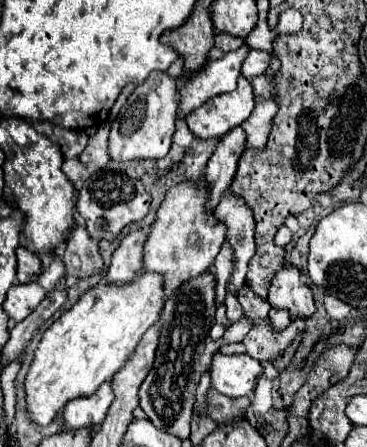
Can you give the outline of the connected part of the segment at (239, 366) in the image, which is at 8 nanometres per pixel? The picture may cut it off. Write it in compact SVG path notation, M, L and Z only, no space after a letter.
M216 352L210 364L210 384L214 390L240 398L252 394L256 386L256 378L262 374L262 366L258 360L248 354L220 354Z

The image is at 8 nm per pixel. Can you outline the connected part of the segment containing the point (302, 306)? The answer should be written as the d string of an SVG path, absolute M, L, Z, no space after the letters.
M286 264L276 272L268 300L274 308L290 310L292 318L306 318L316 312L312 288L302 280L302 272L292 264Z

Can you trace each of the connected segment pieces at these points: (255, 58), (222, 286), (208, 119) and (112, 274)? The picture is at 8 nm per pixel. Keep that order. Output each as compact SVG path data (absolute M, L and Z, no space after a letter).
M250 50L248 56L246 56L244 62L242 62L242 74L244 74L246 78L260 76L260 74L264 74L264 70L268 68L268 62L270 62L270 54L268 54L268 52Z
M224 240L220 252L218 252L218 258L214 260L214 274L216 274L216 300L218 302L224 302L224 296L226 296L226 284L230 280L230 274L234 270L234 262L232 262L232 256L234 256L234 250L232 246Z
M238 78L238 88L228 94L212 98L202 108L186 118L190 132L196 138L222 138L232 128L240 126L254 108L252 84L246 78Z
M144 230L128 232L112 254L106 282L128 282L142 268L142 248L146 242Z

